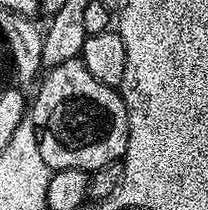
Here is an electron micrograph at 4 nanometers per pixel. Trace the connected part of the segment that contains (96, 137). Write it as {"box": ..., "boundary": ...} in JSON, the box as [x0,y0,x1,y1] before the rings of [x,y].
{"box":[30,58,128,174],"boundary":[[[79,58],[51,65],[36,90],[36,101],[30,104],[30,119],[40,143],[41,161],[49,169],[77,168],[90,174],[120,160],[128,151],[128,115],[124,99],[117,89],[92,77]]]}

